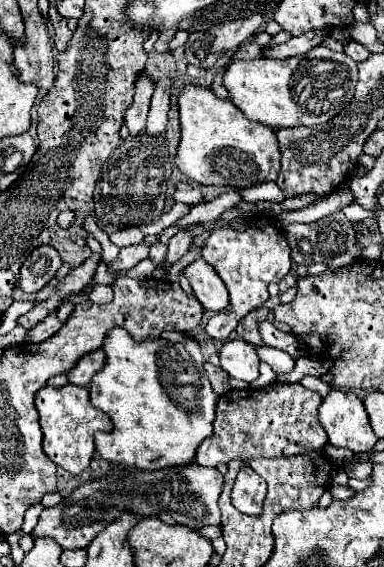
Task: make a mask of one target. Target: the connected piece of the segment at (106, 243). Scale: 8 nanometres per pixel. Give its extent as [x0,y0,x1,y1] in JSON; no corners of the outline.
[94,228,116,262]

